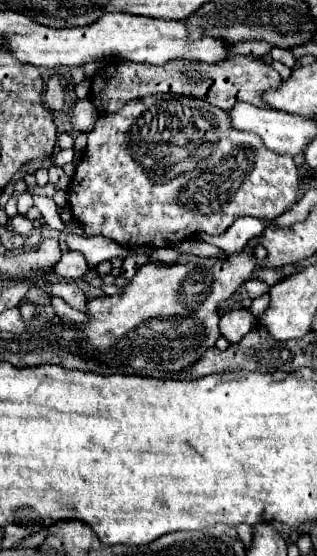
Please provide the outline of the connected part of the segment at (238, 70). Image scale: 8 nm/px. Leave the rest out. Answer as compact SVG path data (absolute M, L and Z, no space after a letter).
M234 55L230 59L224 59L220 63L196 63L186 59L174 59L166 65L148 65L148 63L116 63L102 67L92 77L92 93L90 101L100 113L112 113L124 107L130 99L146 97L152 93L178 93L178 95L190 95L198 99L206 99L208 103L230 111L236 103L252 103L256 107L268 107L264 105L264 91L272 87L280 87L282 79L272 69L272 65L262 63L260 59L246 57L246 55Z

